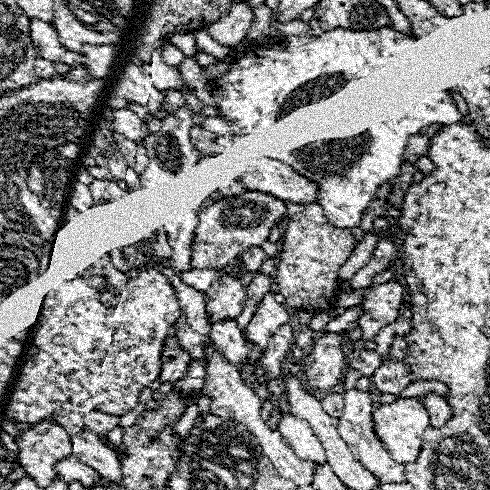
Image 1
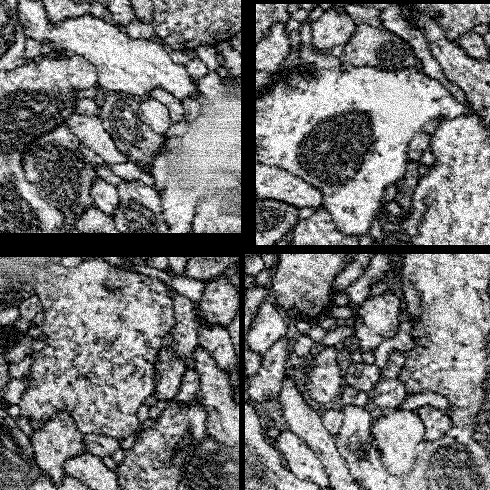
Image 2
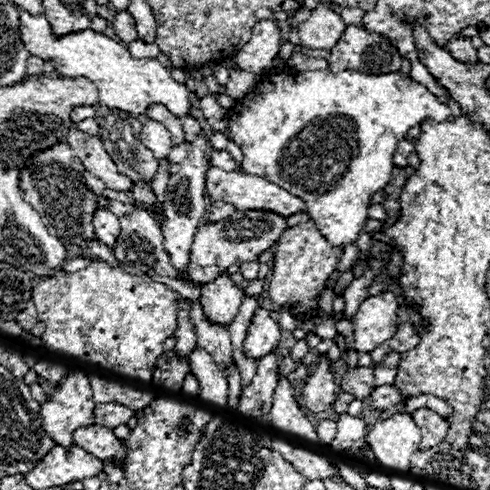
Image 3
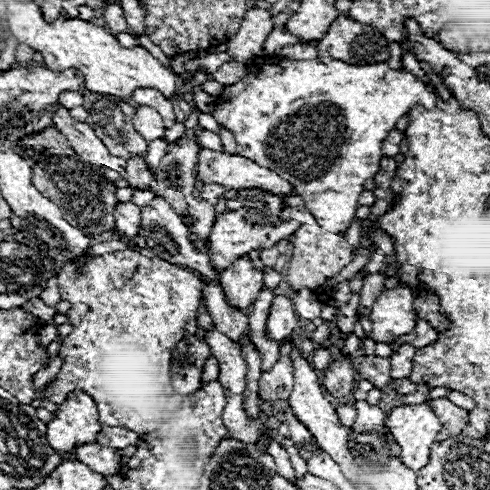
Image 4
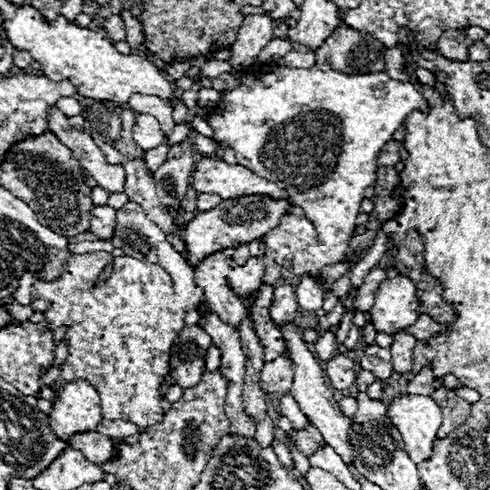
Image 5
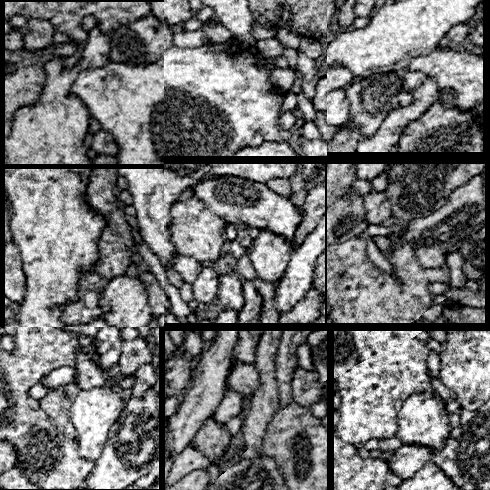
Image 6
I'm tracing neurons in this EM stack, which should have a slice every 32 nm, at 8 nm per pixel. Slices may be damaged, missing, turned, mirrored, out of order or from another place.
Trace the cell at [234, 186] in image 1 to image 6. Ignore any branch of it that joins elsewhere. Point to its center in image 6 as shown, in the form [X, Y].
[280, 186]

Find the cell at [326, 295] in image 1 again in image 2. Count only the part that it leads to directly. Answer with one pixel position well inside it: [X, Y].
[309, 261]

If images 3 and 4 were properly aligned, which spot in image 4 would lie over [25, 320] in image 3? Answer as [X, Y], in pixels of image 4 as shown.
[47, 299]

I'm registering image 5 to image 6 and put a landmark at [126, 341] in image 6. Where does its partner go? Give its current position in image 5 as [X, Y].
[386, 346]

